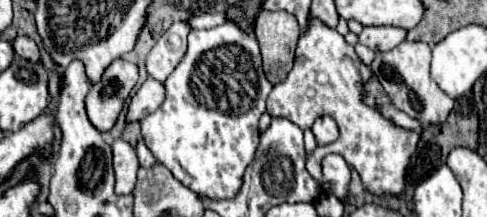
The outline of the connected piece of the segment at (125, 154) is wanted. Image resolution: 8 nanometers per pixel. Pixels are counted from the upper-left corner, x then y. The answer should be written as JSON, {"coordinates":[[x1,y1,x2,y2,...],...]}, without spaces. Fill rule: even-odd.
{"coordinates":[[117,138,113,144,113,168,115,168,115,192,117,194,131,194,135,188,135,174,139,170,135,148,125,142,123,138]]}

